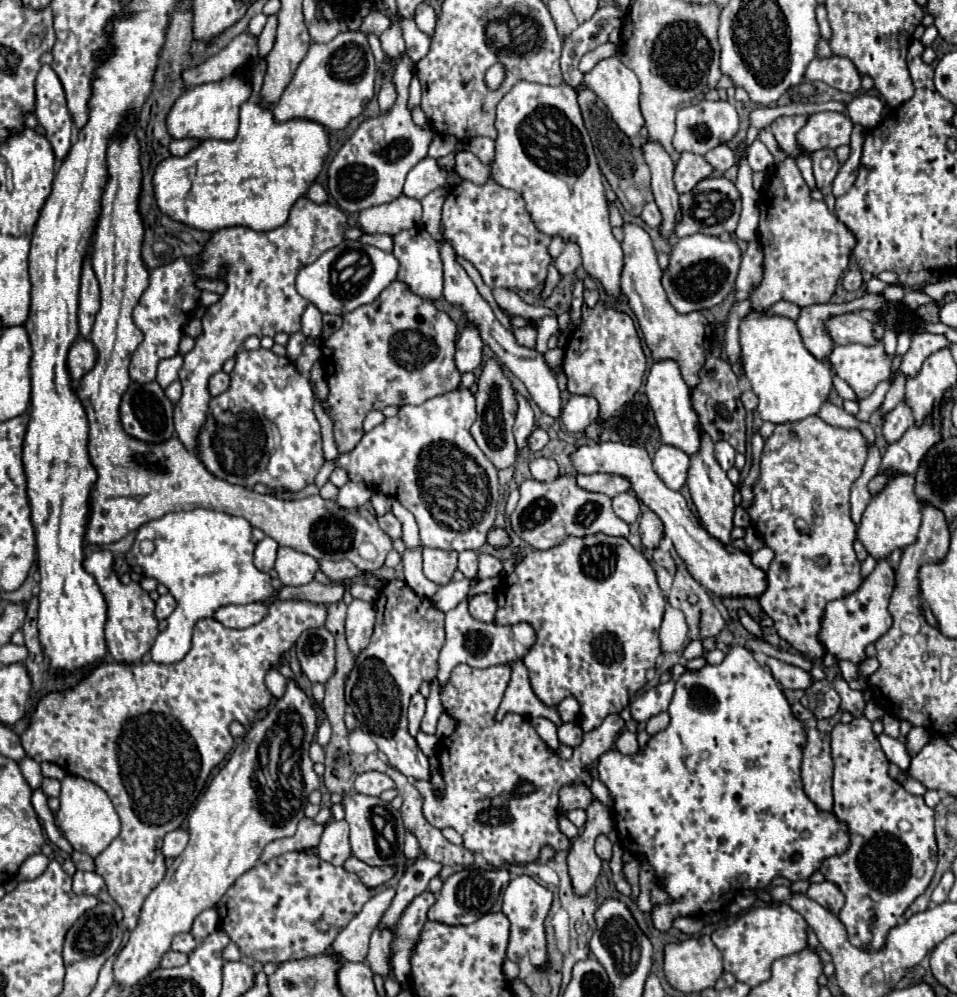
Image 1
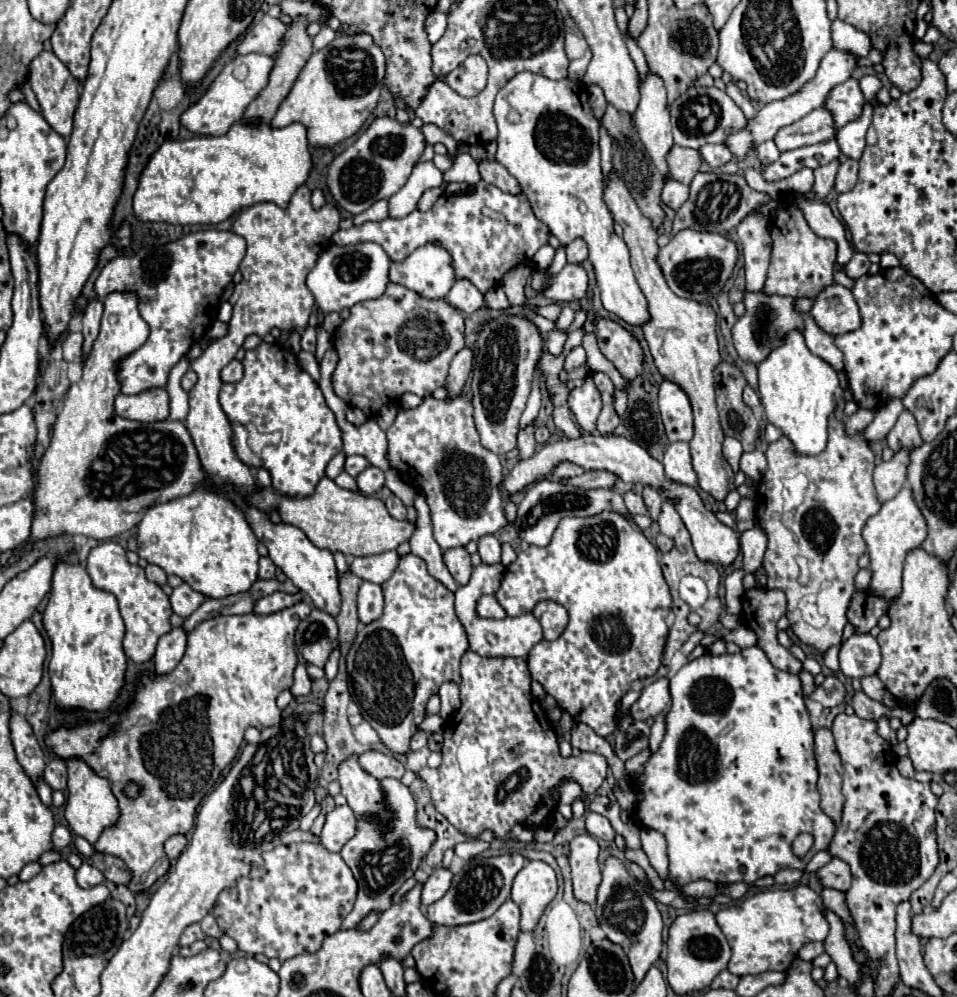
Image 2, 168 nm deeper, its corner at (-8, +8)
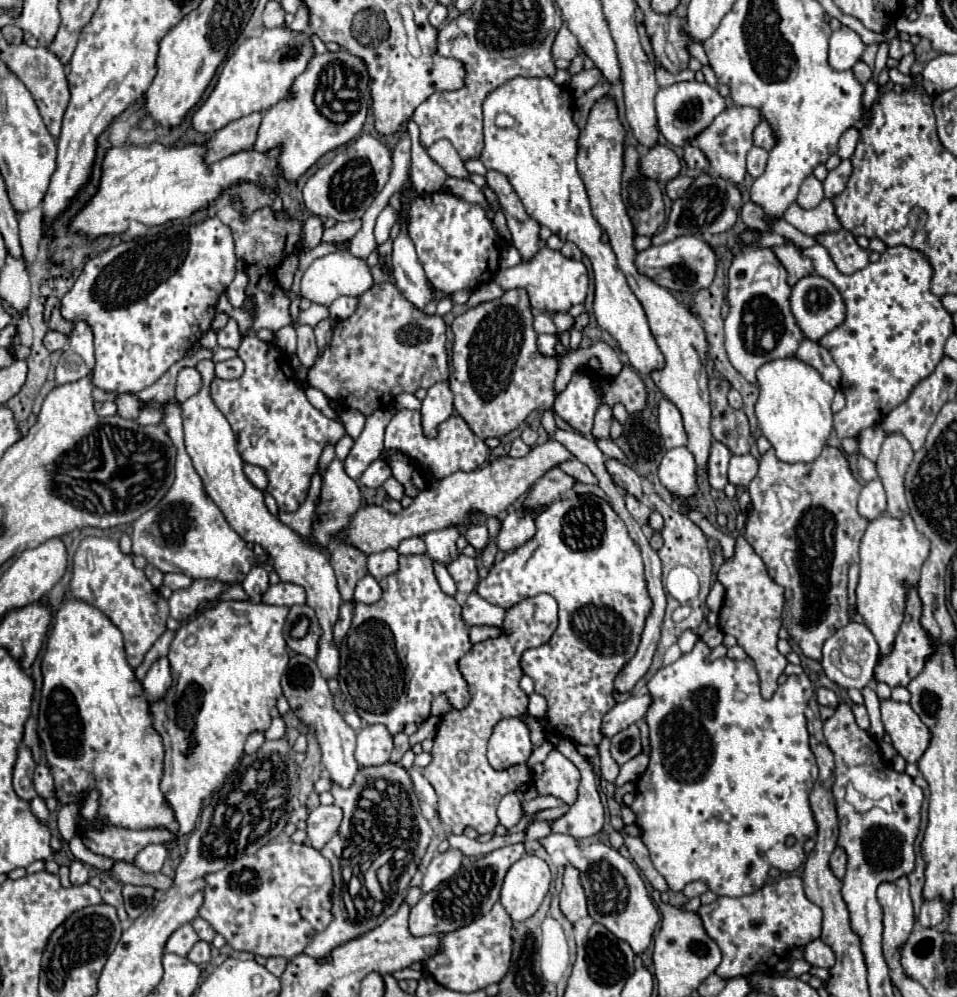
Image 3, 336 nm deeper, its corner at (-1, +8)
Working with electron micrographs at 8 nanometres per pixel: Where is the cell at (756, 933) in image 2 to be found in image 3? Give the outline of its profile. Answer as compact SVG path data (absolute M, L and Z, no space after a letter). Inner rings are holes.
M787 876L765 884L749 896L717 898L709 906L701 906L699 916L707 934L723 952L723 962L715 970L723 980L749 976L757 968L765 968L775 960L781 960L791 948L807 946L821 936L821 908L805 896L799 876Z

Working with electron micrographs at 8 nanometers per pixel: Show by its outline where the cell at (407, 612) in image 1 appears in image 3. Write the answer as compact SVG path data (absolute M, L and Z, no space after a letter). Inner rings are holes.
M427 554L399 556L399 570L385 576L381 582L383 596L377 604L355 604L355 616L347 636L341 640L339 656L339 688L347 702L351 702L359 718L373 726L383 724L391 736L399 734L407 722L423 722L429 718L433 694L447 694L451 704L459 710L469 702L467 682L463 680L457 662L471 650L469 628L461 620L461 606L453 596L445 596L433 574L433 562Z

